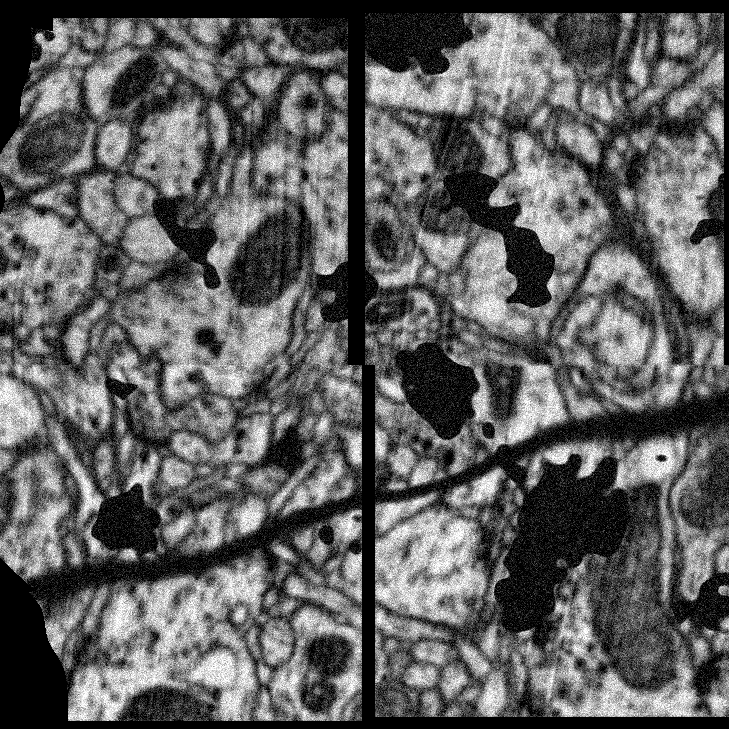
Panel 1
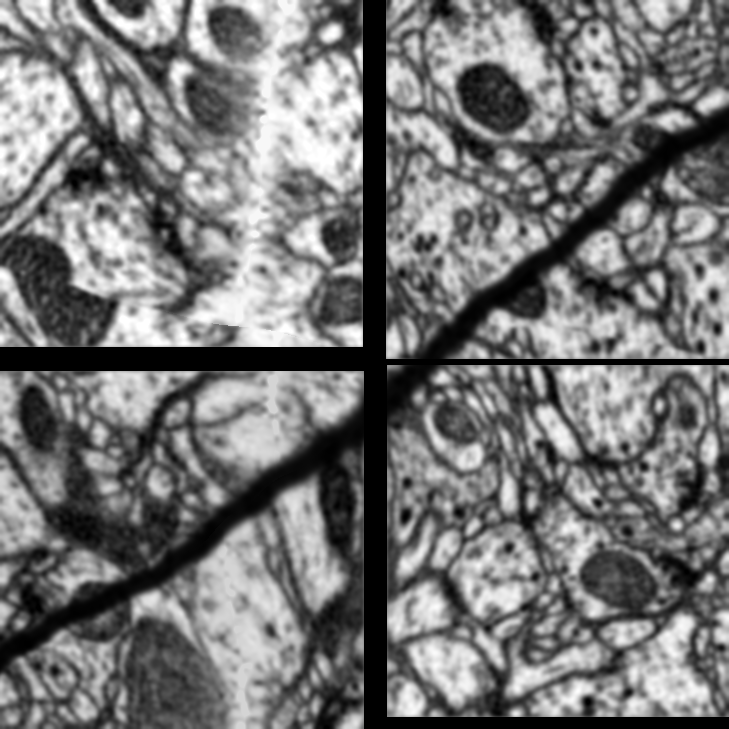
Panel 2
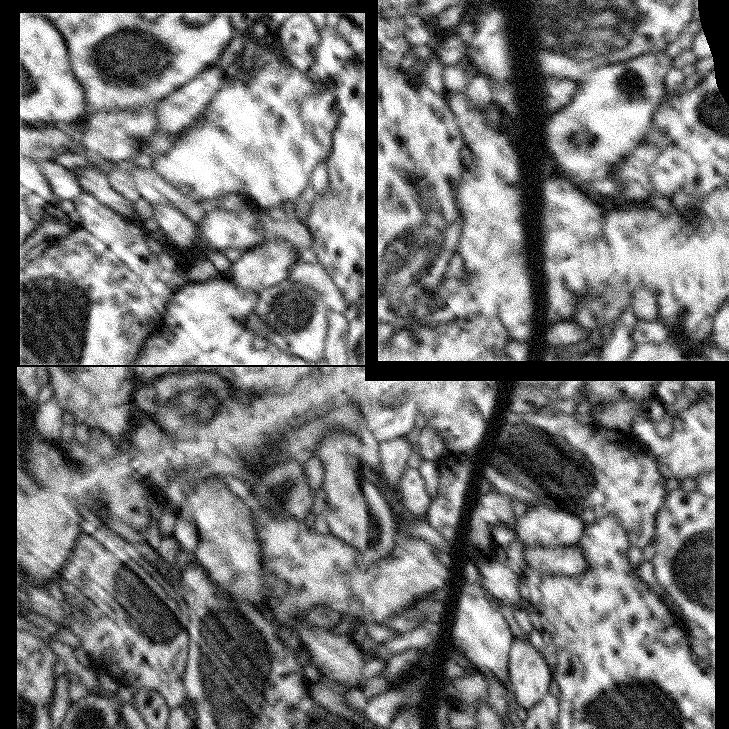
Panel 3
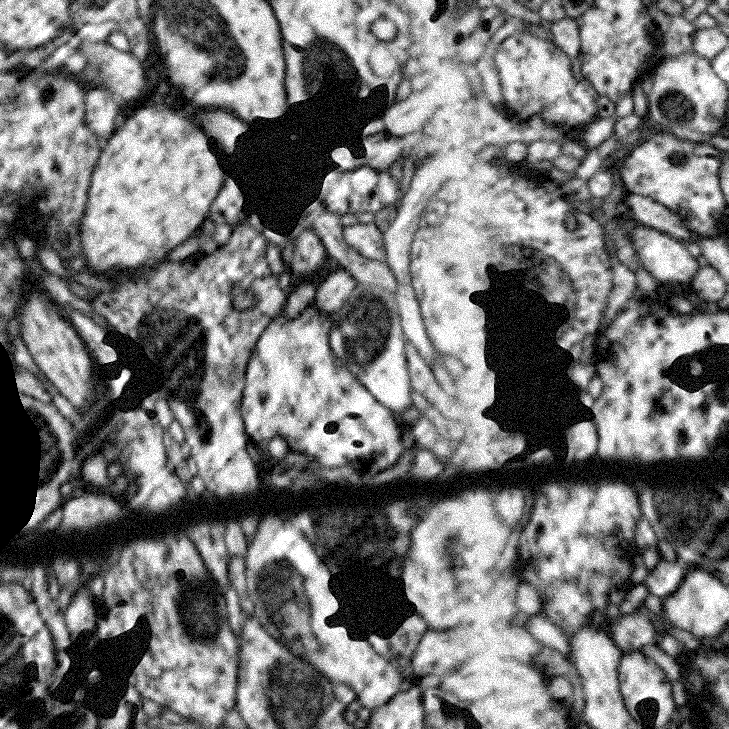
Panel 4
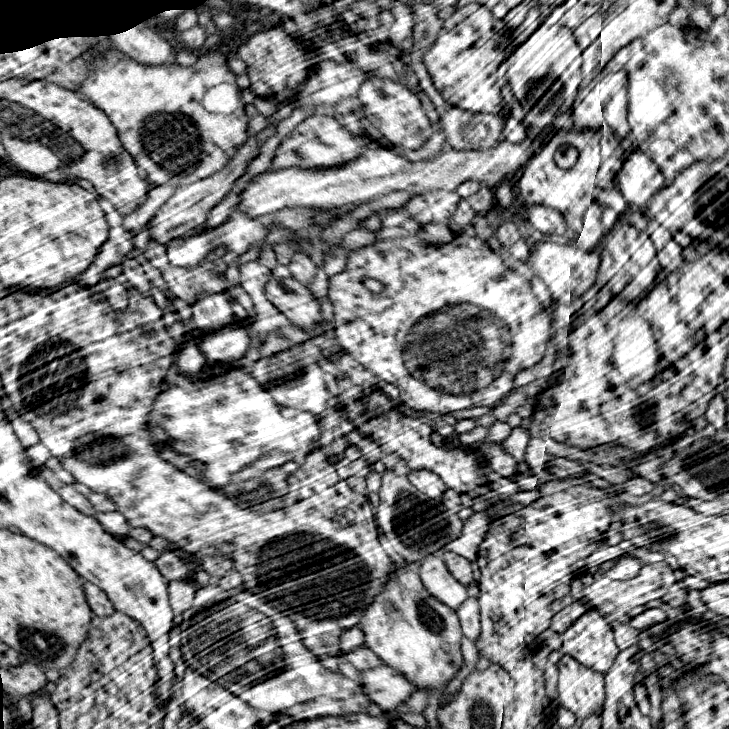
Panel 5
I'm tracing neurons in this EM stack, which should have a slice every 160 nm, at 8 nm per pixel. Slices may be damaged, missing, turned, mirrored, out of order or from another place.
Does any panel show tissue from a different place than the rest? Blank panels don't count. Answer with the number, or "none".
none

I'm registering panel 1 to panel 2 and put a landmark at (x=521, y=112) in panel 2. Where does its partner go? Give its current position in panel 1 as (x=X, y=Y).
(x=288, y=34)

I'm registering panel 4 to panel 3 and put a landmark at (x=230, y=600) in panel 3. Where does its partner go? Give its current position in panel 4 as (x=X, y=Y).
(x=301, y=633)

